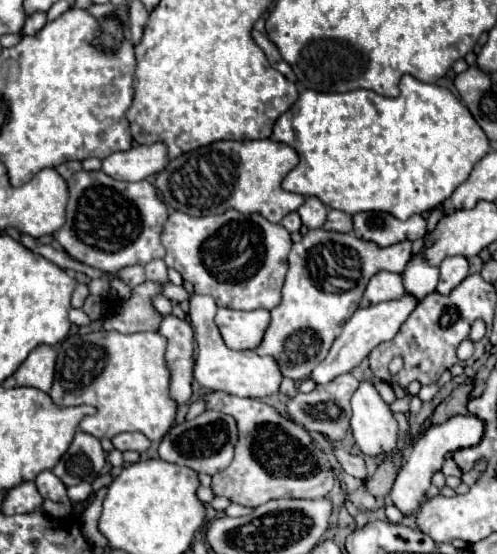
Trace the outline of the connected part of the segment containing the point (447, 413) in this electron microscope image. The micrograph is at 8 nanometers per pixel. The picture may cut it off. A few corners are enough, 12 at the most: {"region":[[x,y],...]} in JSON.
{"region":[[473,381],[457,389],[433,411],[431,425],[467,413]]}

